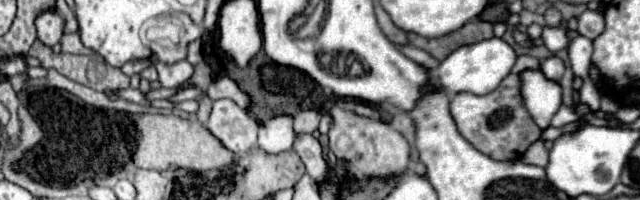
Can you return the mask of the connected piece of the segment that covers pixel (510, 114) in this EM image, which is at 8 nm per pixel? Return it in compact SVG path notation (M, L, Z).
M518 56L512 72L500 82L496 90L486 96L460 92L450 98L450 114L458 126L458 132L480 152L494 160L518 160L532 142L542 136L542 130L536 126L528 110L524 108L520 94L520 72L538 70L540 62L532 56Z

